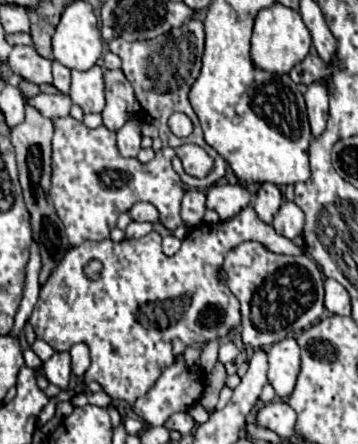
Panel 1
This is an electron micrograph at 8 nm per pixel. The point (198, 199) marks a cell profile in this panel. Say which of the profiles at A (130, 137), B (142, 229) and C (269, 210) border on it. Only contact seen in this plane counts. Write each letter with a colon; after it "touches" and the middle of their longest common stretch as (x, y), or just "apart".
A: apart
B: apart
C: apart

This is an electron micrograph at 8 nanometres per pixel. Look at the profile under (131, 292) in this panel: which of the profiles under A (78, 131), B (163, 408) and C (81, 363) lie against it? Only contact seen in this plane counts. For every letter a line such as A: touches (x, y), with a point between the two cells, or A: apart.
A: touches (90, 240)
B: touches (156, 380)
C: touches (89, 355)

